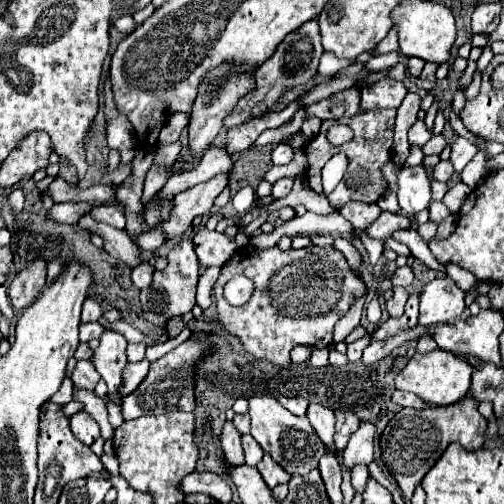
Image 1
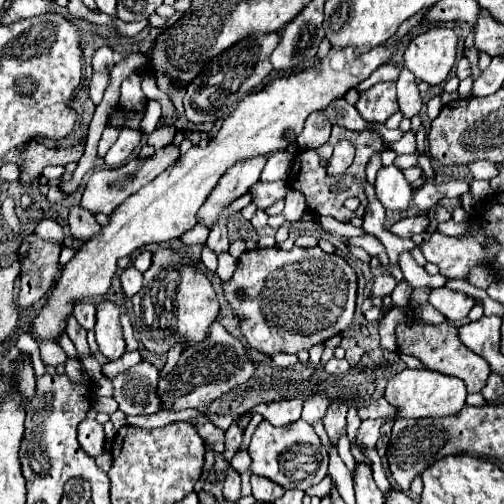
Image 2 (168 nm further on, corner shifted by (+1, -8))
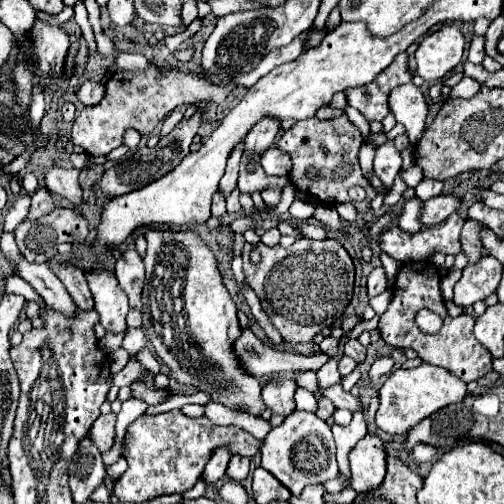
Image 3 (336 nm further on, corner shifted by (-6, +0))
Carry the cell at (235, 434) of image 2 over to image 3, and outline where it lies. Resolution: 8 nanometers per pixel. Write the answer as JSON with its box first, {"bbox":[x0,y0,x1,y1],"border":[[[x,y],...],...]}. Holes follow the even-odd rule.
{"bbox":[202,446,232,484],"border":[[[228,446],[218,448],[218,450],[212,454],[212,458],[210,458],[210,462],[206,464],[206,470],[204,470],[204,474],[202,474],[202,478],[206,480],[206,484],[218,482],[218,480],[226,474],[226,468],[228,468],[230,458],[232,458],[232,454],[230,454]]]}

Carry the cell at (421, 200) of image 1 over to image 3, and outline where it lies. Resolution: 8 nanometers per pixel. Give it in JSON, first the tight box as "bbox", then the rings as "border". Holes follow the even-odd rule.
{"bbox":[372,142,402,212],"border":[[[386,142],[382,146],[376,148],[376,158],[374,158],[374,172],[376,176],[380,178],[384,190],[376,194],[376,198],[372,200],[372,212],[380,210],[382,208],[382,202],[384,202],[384,196],[392,190],[392,184],[394,184],[394,178],[396,174],[400,172],[402,168],[402,158],[400,158],[400,152],[394,148],[394,142]]]}

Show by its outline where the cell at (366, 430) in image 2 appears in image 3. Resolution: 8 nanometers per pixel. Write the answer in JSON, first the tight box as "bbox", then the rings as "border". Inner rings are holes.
{"bbox":[376,364,466,434],"border":[[[420,364],[418,368],[398,368],[394,370],[384,386],[380,388],[380,406],[376,412],[376,426],[388,434],[406,434],[412,424],[418,424],[424,416],[434,414],[436,410],[460,402],[466,396],[466,382],[462,382],[452,372],[440,366]]]}

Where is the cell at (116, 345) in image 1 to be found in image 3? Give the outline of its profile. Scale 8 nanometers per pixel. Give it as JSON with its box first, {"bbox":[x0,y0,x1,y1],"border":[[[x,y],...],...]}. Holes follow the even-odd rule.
{"bbox":[86,270,128,332],"border":[[[100,270],[86,274],[90,292],[96,302],[96,312],[100,324],[106,332],[126,332],[126,314],[128,314],[128,296],[118,286],[118,280],[112,272]]]}

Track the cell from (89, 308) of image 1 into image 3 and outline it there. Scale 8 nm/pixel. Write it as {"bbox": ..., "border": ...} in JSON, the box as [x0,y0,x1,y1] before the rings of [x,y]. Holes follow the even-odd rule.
{"bbox":[50,260,94,312],"border":[[[56,260],[50,262],[52,272],[56,272],[56,276],[60,276],[64,280],[64,286],[68,290],[68,294],[72,296],[72,300],[76,300],[76,306],[84,312],[94,310],[94,298],[90,294],[88,282],[84,278],[84,274],[72,266],[72,264],[58,264]]]}

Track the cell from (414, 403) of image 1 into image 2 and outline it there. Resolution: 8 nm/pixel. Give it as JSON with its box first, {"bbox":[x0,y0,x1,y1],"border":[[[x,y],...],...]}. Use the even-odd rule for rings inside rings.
{"bbox":[359,398,395,420],"border":[[[379,398],[377,402],[373,402],[371,406],[365,406],[365,408],[359,408],[359,418],[365,420],[365,418],[393,418],[395,416],[395,408],[385,400],[385,398]]]}

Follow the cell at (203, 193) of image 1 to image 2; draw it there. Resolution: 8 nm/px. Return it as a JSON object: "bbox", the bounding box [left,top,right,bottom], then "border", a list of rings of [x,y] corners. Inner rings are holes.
{"bbox":[199,156,265,226],"border":[[[253,156],[249,160],[239,160],[233,164],[219,180],[215,190],[209,194],[207,202],[199,210],[199,222],[205,226],[211,226],[213,220],[239,196],[247,192],[247,188],[255,182],[259,182],[259,174],[265,166],[265,156]]]}

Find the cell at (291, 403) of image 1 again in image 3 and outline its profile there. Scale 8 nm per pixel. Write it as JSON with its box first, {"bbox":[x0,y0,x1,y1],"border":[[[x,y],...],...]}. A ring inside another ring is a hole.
{"bbox":[262,378,298,418],"border":[[[288,378],[272,380],[262,390],[262,400],[264,400],[266,408],[272,410],[272,414],[286,418],[296,410],[296,400],[294,400],[296,390],[298,390],[298,384],[294,380],[288,380]]]}

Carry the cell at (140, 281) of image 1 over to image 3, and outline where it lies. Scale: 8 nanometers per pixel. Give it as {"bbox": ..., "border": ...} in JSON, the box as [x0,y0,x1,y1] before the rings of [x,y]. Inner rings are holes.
{"bbox":[116,244,146,328],"border":[[[128,244],[126,250],[124,250],[124,256],[116,262],[116,278],[122,286],[122,290],[126,292],[126,296],[130,298],[128,326],[130,328],[142,326],[140,294],[142,294],[142,286],[144,286],[144,280],[146,280],[146,272],[144,272],[142,258],[134,250],[134,244]]]}

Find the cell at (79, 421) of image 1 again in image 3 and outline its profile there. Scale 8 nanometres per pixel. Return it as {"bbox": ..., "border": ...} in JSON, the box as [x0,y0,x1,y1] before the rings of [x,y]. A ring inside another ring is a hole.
{"bbox":[90,412,116,452],"border":[[[110,412],[106,416],[98,416],[90,426],[90,440],[100,448],[100,452],[106,452],[114,444],[114,422],[116,416]]]}

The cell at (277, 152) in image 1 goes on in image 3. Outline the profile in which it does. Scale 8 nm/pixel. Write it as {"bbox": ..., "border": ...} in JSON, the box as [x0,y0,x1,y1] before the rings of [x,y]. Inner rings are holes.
{"bbox":[262,148,292,176],"border":[[[270,148],[262,156],[262,168],[266,174],[272,174],[272,176],[288,176],[288,172],[292,170],[292,158],[288,156],[288,152]]]}

